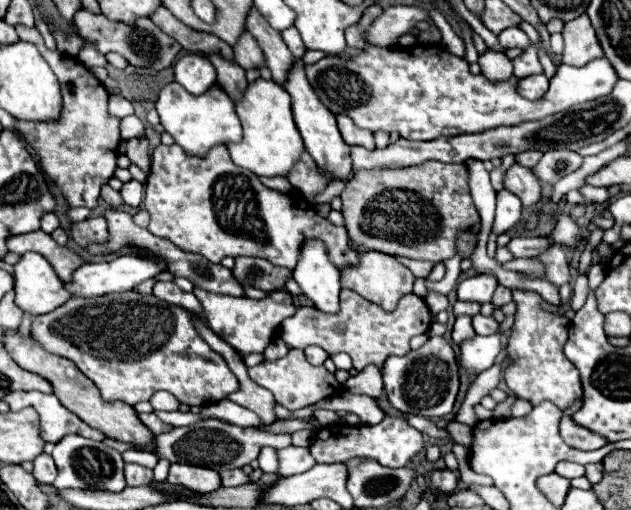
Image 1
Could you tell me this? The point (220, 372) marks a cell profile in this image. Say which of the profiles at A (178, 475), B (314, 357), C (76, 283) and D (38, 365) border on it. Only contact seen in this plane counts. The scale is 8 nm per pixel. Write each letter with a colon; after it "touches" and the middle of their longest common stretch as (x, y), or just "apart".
A: apart
B: apart
C: touches (101, 295)
D: touches (82, 373)

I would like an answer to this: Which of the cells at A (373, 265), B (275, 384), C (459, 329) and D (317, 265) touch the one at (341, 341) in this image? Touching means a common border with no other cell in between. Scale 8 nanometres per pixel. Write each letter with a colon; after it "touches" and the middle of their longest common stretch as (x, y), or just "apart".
A: touches (373, 302)
B: touches (297, 348)
C: apart
D: touches (328, 311)

